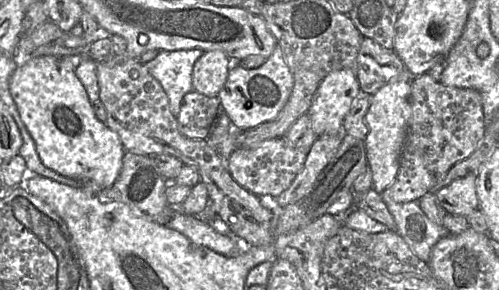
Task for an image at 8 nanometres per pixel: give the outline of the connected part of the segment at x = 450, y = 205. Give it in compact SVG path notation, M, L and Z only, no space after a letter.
M466 175L442 186L436 196L447 213L467 217L479 208L476 192L476 175Z

